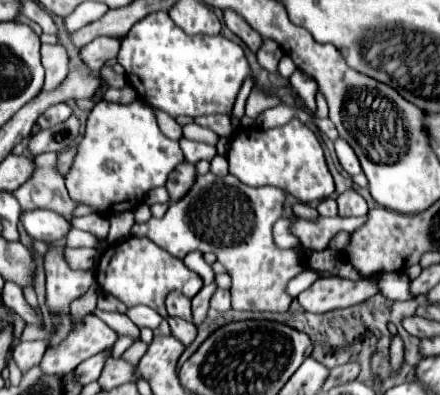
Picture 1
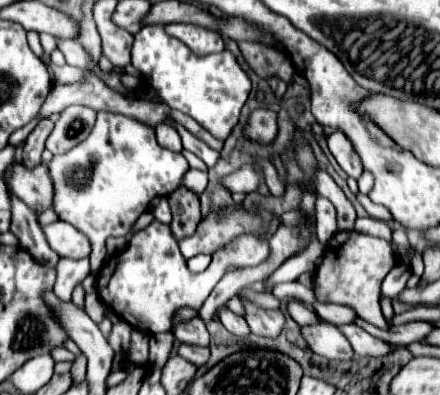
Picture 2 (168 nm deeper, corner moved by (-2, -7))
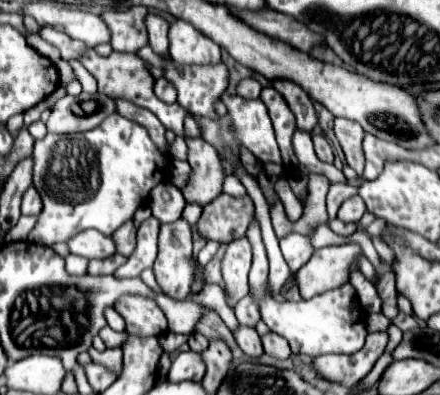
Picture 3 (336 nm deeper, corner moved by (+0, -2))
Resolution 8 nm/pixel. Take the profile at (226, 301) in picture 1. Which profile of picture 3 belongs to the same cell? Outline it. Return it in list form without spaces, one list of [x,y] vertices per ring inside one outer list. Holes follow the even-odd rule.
[[[239,324],[237,330],[233,332],[233,336],[245,354],[249,354],[249,356],[261,356],[263,354],[263,346],[261,346],[261,340],[259,340],[259,334],[255,328]]]

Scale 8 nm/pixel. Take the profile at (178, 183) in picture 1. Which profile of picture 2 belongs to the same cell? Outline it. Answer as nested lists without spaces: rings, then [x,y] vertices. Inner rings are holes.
[[[175,189],[169,195],[169,205],[173,211],[173,221],[169,225],[173,237],[179,241],[179,239],[185,239],[187,235],[193,235],[195,227],[201,221],[199,197],[187,189]]]

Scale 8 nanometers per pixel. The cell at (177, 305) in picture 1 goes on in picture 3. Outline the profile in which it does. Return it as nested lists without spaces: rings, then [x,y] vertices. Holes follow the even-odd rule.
[[[193,332],[193,334],[189,336],[187,344],[191,346],[191,350],[193,350],[193,352],[201,352],[201,350],[205,350],[205,348],[209,346],[209,340],[207,340],[203,334],[199,334],[199,332]]]

